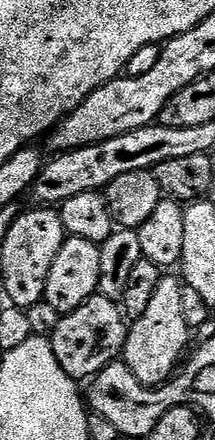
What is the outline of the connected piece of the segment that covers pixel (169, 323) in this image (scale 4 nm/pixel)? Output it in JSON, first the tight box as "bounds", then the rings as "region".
{"bounds":[122,278,190,389],"region":[[[161,278],[158,293],[154,293],[146,313],[142,313],[142,317],[136,319],[128,329],[128,340],[124,343],[122,362],[127,365],[134,377],[138,377],[143,387],[153,389],[163,387],[177,374],[185,358],[184,350],[188,347],[190,329],[182,313],[184,287],[181,280],[176,279]]]}

